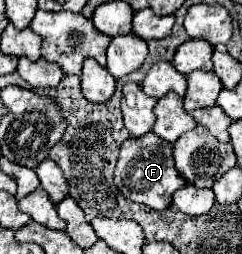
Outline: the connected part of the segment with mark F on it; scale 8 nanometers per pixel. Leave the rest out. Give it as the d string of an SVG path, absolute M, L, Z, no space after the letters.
M146 133L142 137L130 137L122 143L118 165L114 171L114 183L120 189L120 193L136 203L144 203L156 211L166 209L172 203L172 193L178 187L184 187L186 181L174 167L170 143L160 139L154 133Z

